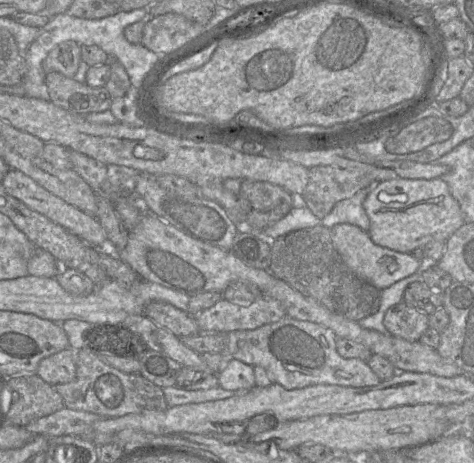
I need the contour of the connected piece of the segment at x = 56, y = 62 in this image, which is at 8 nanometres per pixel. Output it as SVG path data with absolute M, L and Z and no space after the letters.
M68 40L53 48L43 61L44 72L59 72L68 78L74 78L81 62L81 46Z

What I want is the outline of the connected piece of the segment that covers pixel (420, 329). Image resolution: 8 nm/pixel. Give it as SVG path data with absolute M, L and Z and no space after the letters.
M402 301L386 311L383 323L390 335L414 342L429 328L429 315Z

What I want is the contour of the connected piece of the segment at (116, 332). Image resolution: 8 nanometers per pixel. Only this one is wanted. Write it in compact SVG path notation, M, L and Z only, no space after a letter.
M93 325L88 332L88 346L94 351L108 351L132 358L139 358L147 349L139 336L122 325Z

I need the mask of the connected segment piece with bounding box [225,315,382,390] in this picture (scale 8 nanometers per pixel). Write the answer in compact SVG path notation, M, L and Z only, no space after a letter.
M284 316L281 320L252 330L235 330L226 335L226 355L251 366L263 367L273 383L287 390L315 384L350 387L379 385L382 380L372 371L367 361L346 359L336 350L337 336L320 324Z

